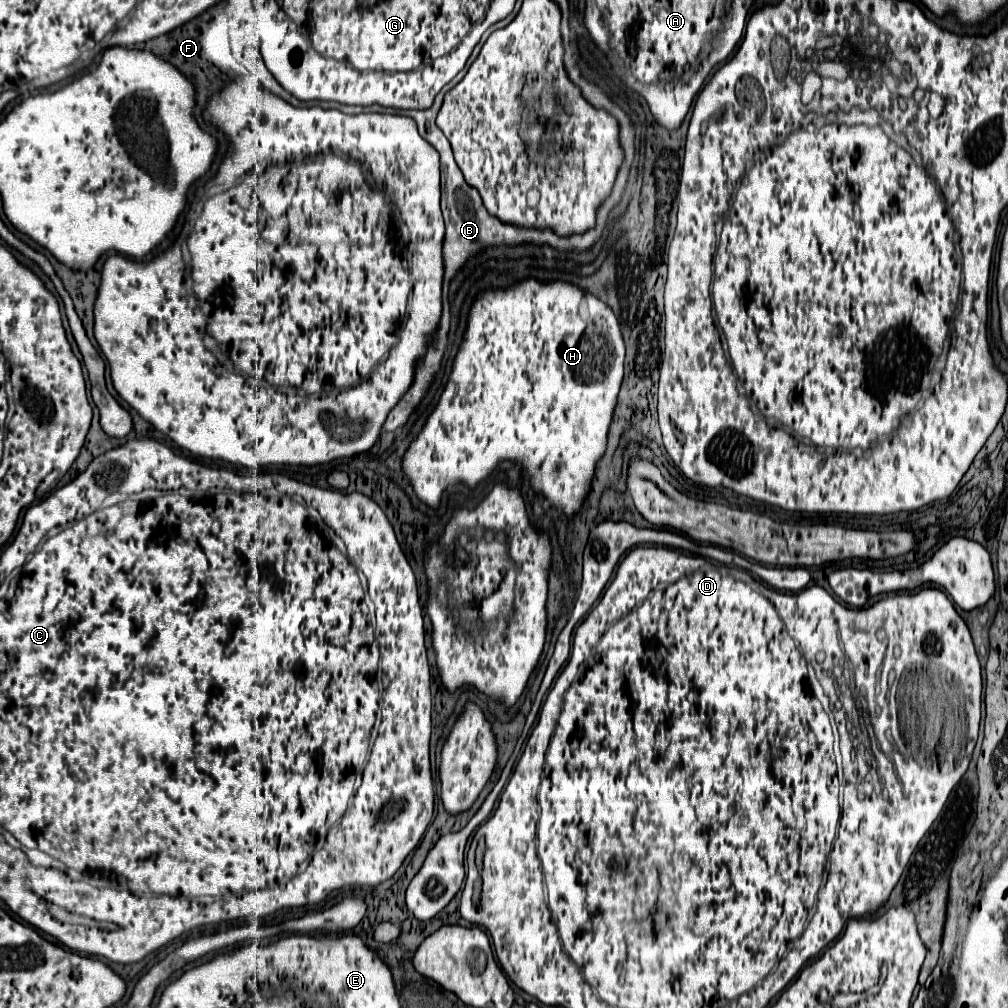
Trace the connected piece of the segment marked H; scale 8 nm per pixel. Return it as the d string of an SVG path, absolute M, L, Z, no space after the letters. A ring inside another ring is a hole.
M528 278L512 288L506 288L506 290L482 292L470 310L468 332L464 336L462 348L454 360L454 368L452 368L450 380L446 384L446 392L442 394L436 410L432 412L432 416L424 424L418 440L414 440L404 454L404 462L402 462L404 476L410 480L416 496L422 502L436 508L440 504L442 492L450 484L464 480L468 486L476 486L480 480L484 480L494 470L494 466L500 460L512 460L512 462L518 462L524 466L524 470L528 472L528 476L532 480L532 488L542 492L564 514L568 510L578 510L590 490L590 482L592 482L596 464L606 450L606 434L608 434L608 428L612 422L612 412L614 412L616 396L618 396L618 390L622 384L622 374L624 374L624 340L620 334L620 326L618 326L618 320L616 320L614 312L610 310L610 306L604 304L602 300L598 300L596 296L592 296L592 294L586 296L578 286L572 286L568 282L540 284L534 278Z

